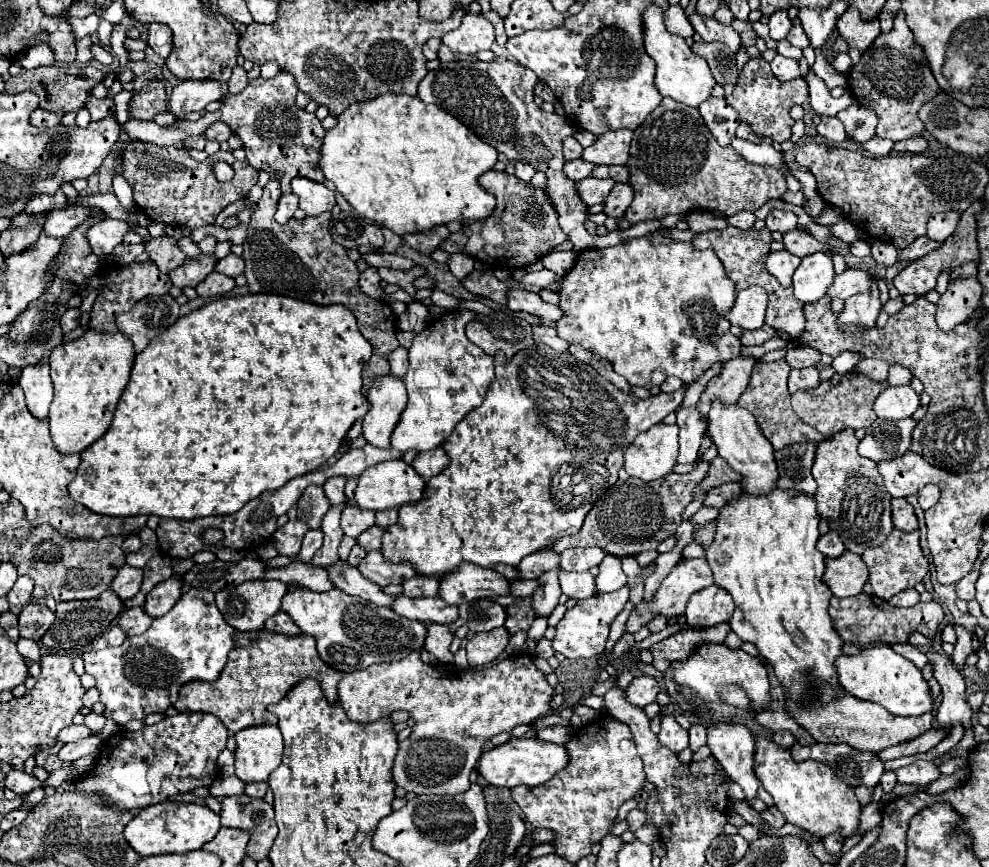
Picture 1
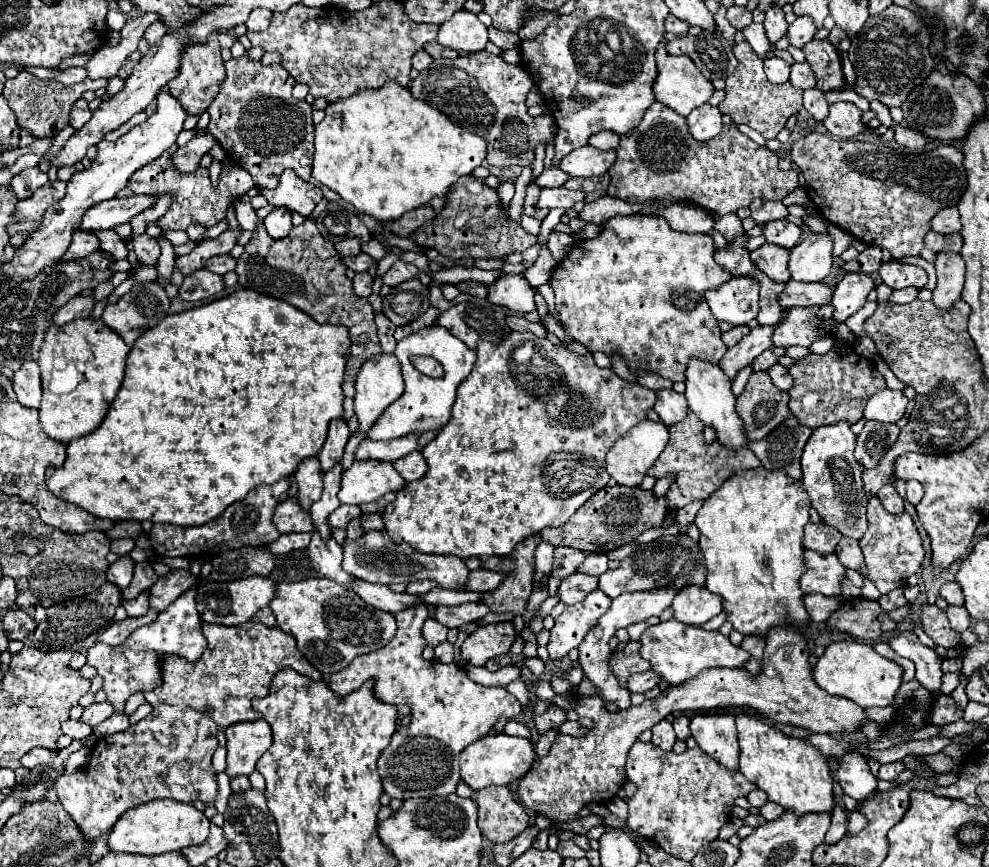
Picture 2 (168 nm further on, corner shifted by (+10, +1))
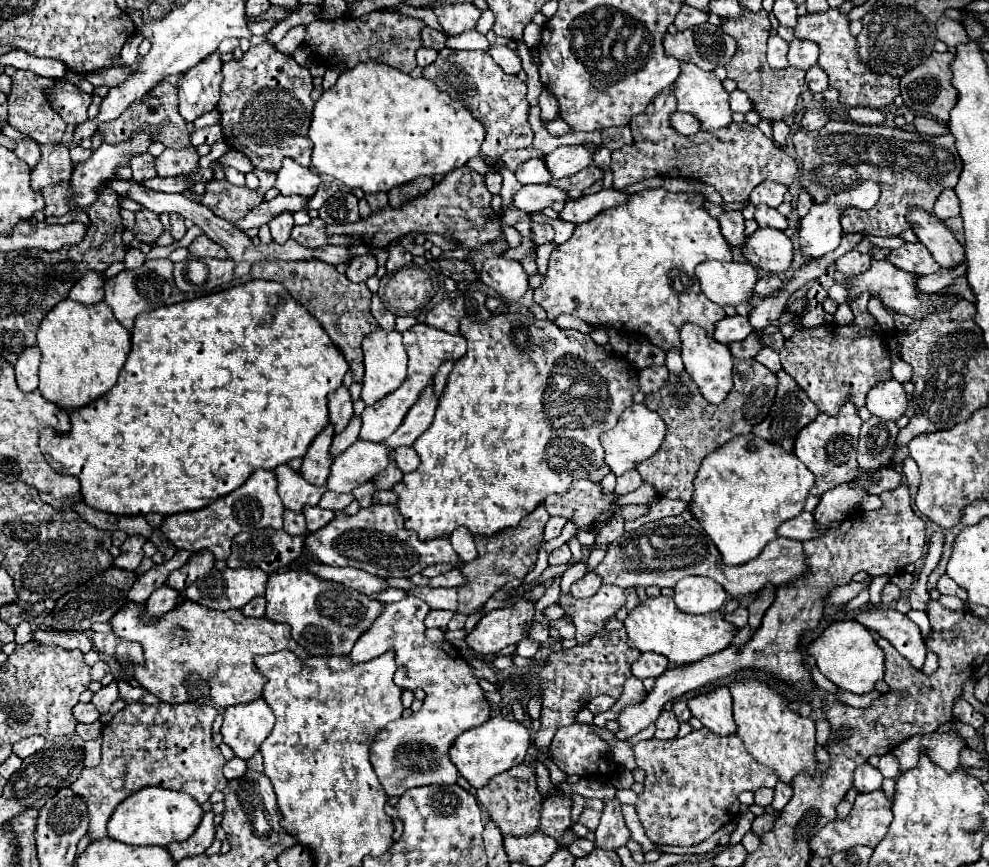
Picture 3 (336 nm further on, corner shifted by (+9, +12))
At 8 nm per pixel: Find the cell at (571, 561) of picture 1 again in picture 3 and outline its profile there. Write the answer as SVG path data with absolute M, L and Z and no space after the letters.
M563 545L563 547L555 549L555 551L549 555L549 565L563 565L563 563L567 563L569 559L571 559L571 551L569 551L567 545Z

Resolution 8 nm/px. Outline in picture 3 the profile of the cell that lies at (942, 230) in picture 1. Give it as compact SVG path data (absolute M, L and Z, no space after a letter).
M945 189L935 203L935 215L939 215L939 219L949 219L949 217L957 217L959 215L959 199L955 195L953 189Z

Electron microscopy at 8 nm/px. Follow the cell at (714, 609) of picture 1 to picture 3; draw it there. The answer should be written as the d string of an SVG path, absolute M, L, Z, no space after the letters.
M685 577L673 591L673 601L683 613L711 613L727 601L723 587L707 577Z

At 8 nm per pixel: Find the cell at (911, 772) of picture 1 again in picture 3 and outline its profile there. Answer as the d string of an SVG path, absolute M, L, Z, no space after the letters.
M887 753L883 757L879 757L879 767L877 767L885 779L895 779L901 771L899 771L899 761L893 753Z

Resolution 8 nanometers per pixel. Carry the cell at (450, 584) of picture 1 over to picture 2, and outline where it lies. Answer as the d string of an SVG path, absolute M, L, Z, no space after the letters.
M364 532L354 542L344 542L344 560L342 568L358 580L372 582L372 584L392 584L392 582L414 582L414 580L434 580L440 588L460 590L466 584L470 570L466 568L464 560L454 556L426 556L412 550L408 544L394 544L390 536L382 532Z

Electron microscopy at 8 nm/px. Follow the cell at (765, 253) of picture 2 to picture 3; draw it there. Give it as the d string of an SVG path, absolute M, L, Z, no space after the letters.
M757 229L747 237L741 253L751 265L769 273L783 273L793 261L791 239L779 229Z

